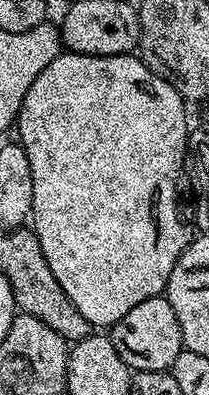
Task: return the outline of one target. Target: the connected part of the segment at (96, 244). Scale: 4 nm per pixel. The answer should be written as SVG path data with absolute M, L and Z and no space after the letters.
M63 53L57 55L32 81L32 89L22 102L16 124L17 138L20 140L24 153L28 153L28 165L32 165L32 209L30 219L34 236L40 241L40 249L52 269L56 273L56 281L60 281L60 289L68 293L68 301L84 313L84 317L95 328L109 329L113 327L124 313L130 312L140 301L148 301L148 297L156 297L165 292L168 277L184 249L190 243L192 232L182 224L178 216L178 174L182 171L182 158L186 155L186 107L183 97L151 71L141 58L133 54L125 55L75 55Z

